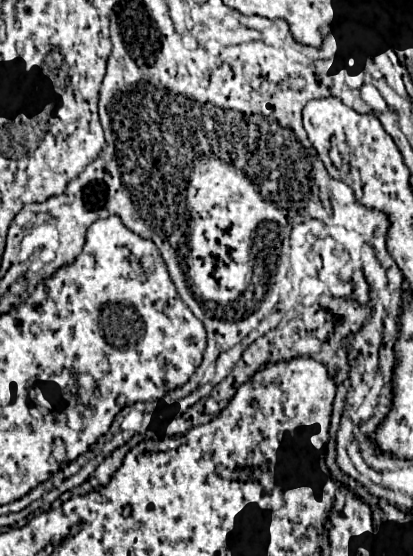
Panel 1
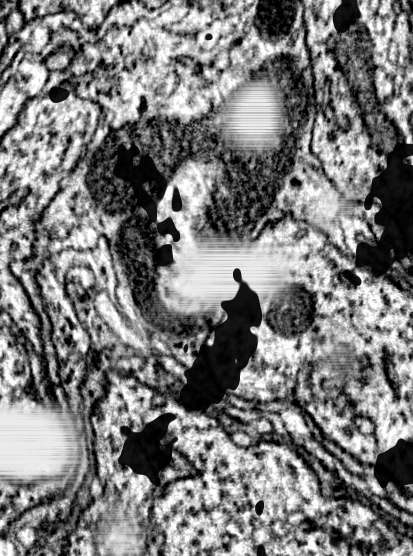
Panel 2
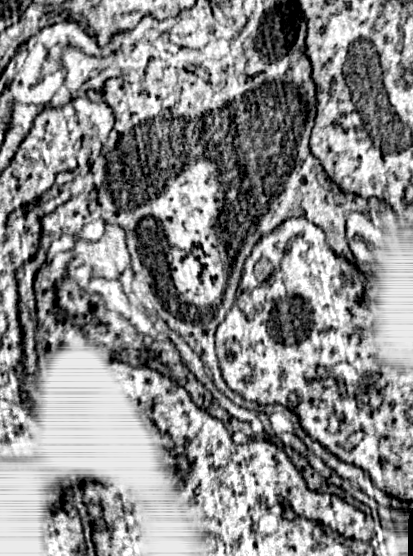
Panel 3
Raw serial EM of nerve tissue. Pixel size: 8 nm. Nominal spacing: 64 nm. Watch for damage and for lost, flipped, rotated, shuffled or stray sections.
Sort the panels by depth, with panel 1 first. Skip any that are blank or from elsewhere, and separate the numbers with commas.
1, 3, 2

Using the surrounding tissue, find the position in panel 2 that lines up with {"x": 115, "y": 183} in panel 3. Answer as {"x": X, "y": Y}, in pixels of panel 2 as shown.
{"x": 100, "y": 184}

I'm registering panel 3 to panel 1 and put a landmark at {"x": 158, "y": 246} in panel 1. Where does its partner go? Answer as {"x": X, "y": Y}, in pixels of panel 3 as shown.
{"x": 255, "y": 251}

